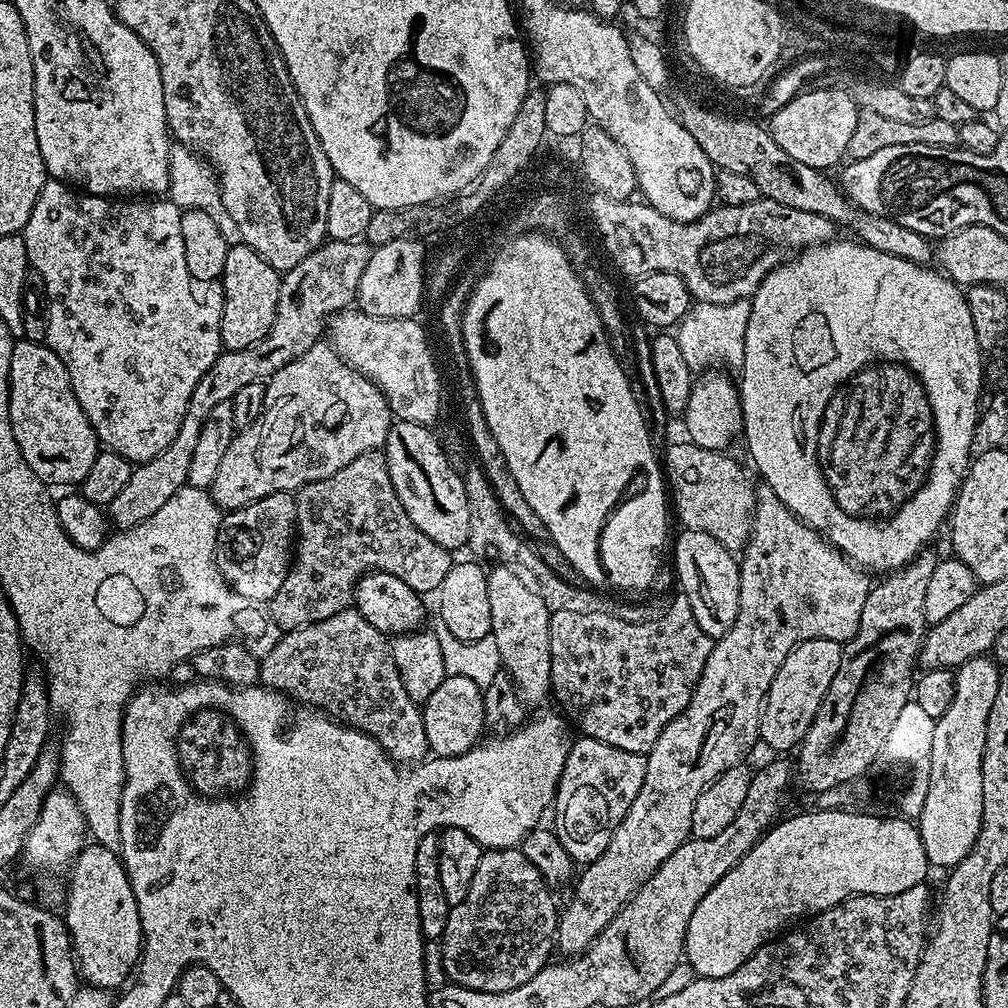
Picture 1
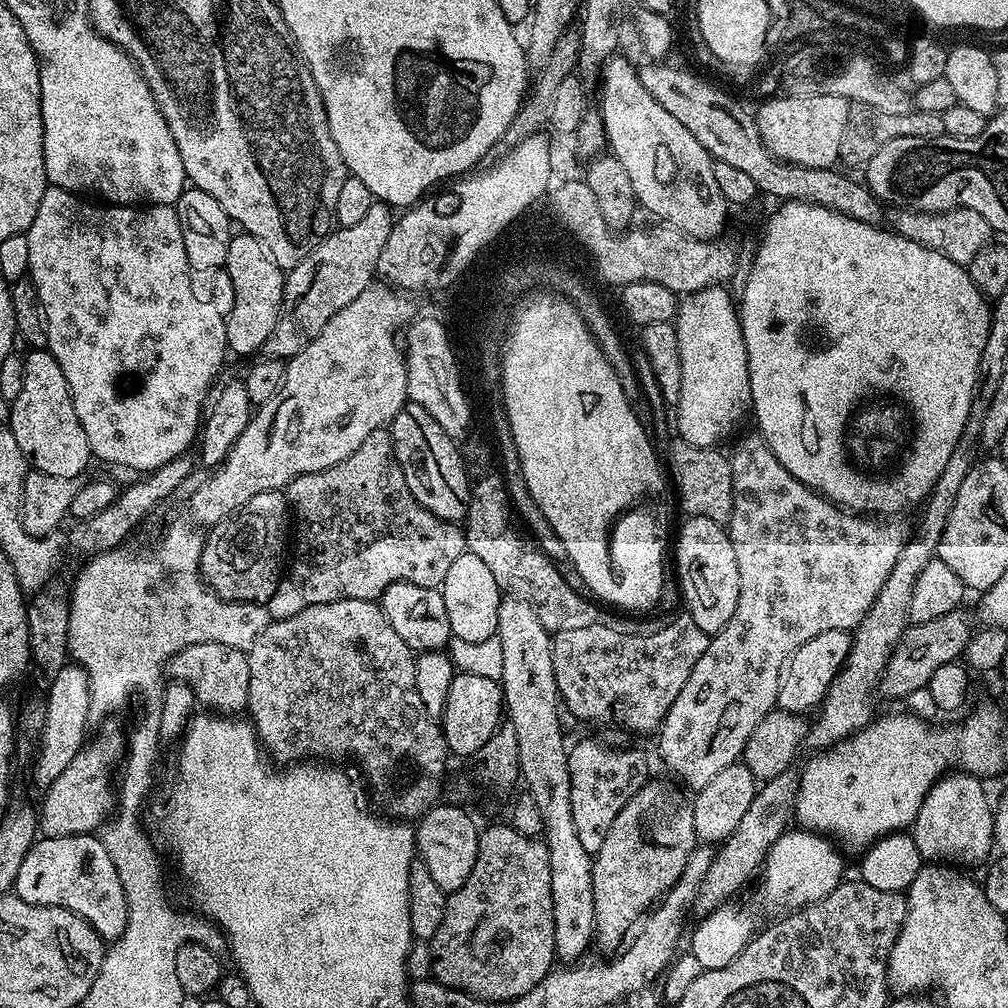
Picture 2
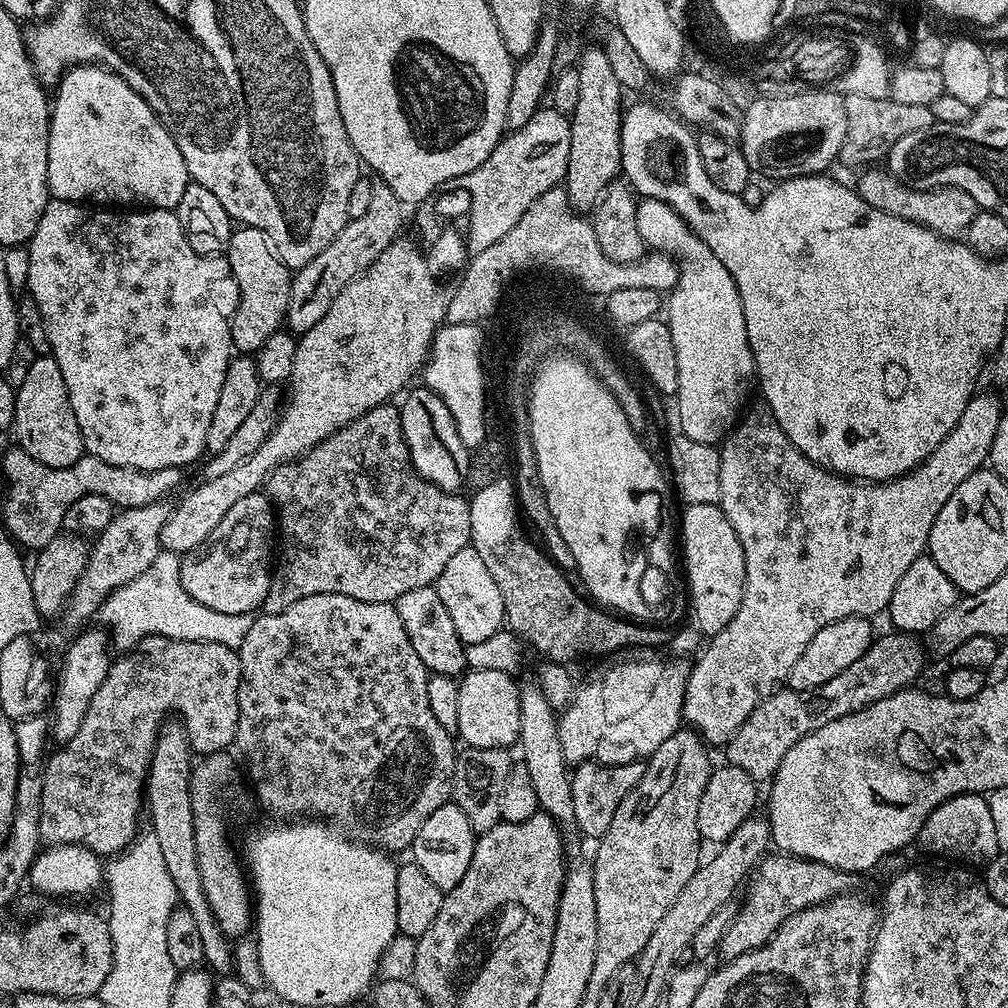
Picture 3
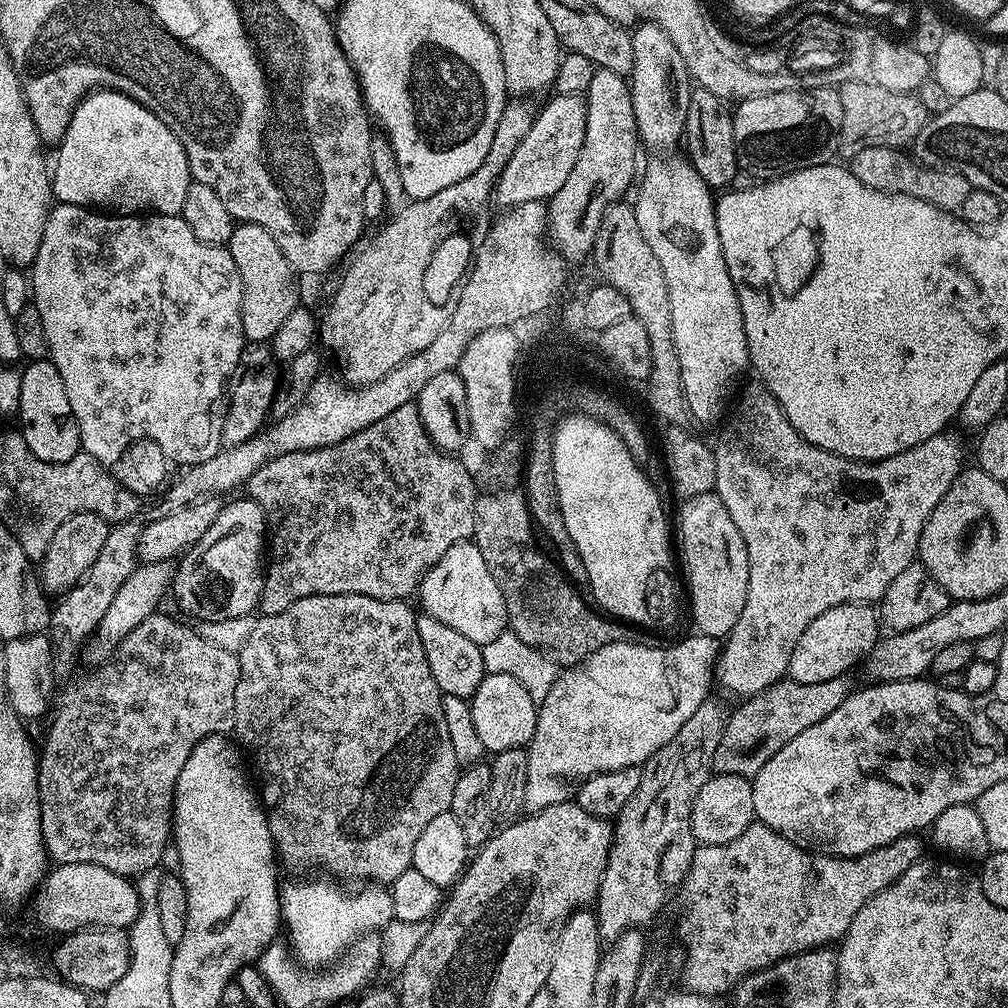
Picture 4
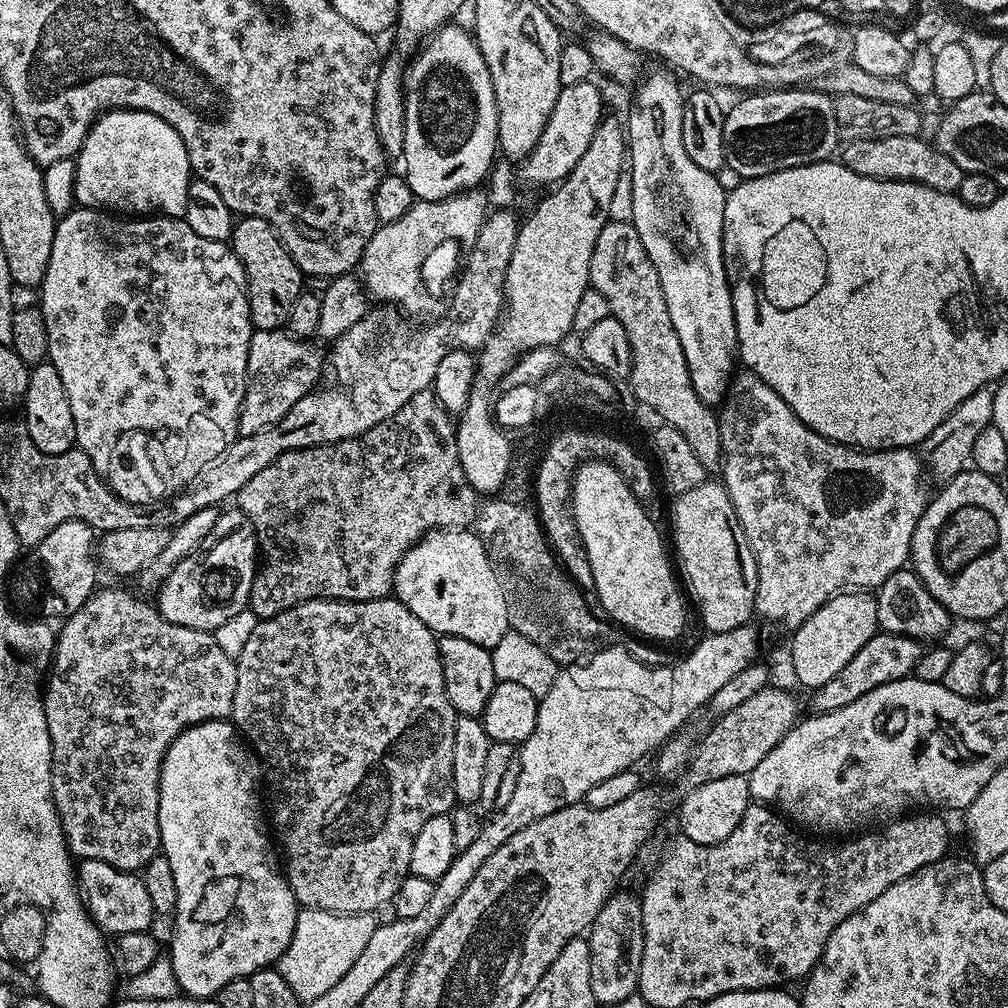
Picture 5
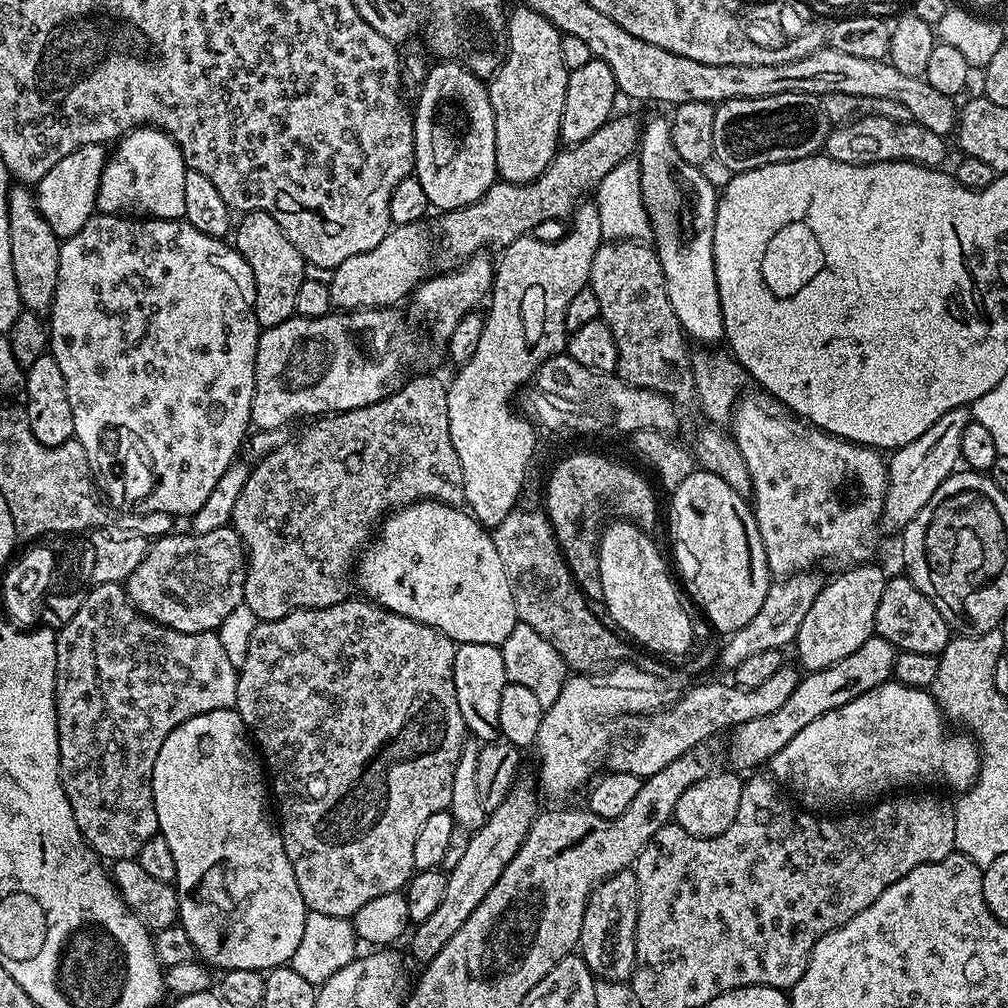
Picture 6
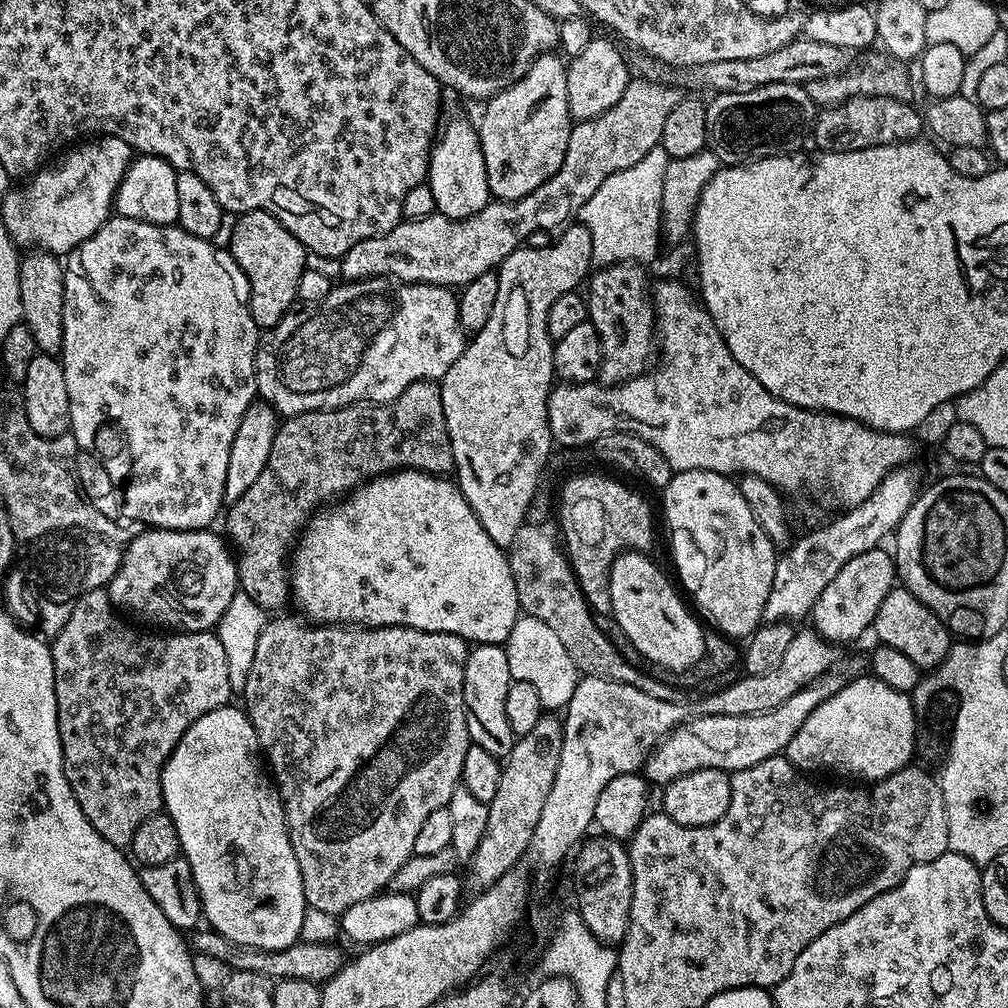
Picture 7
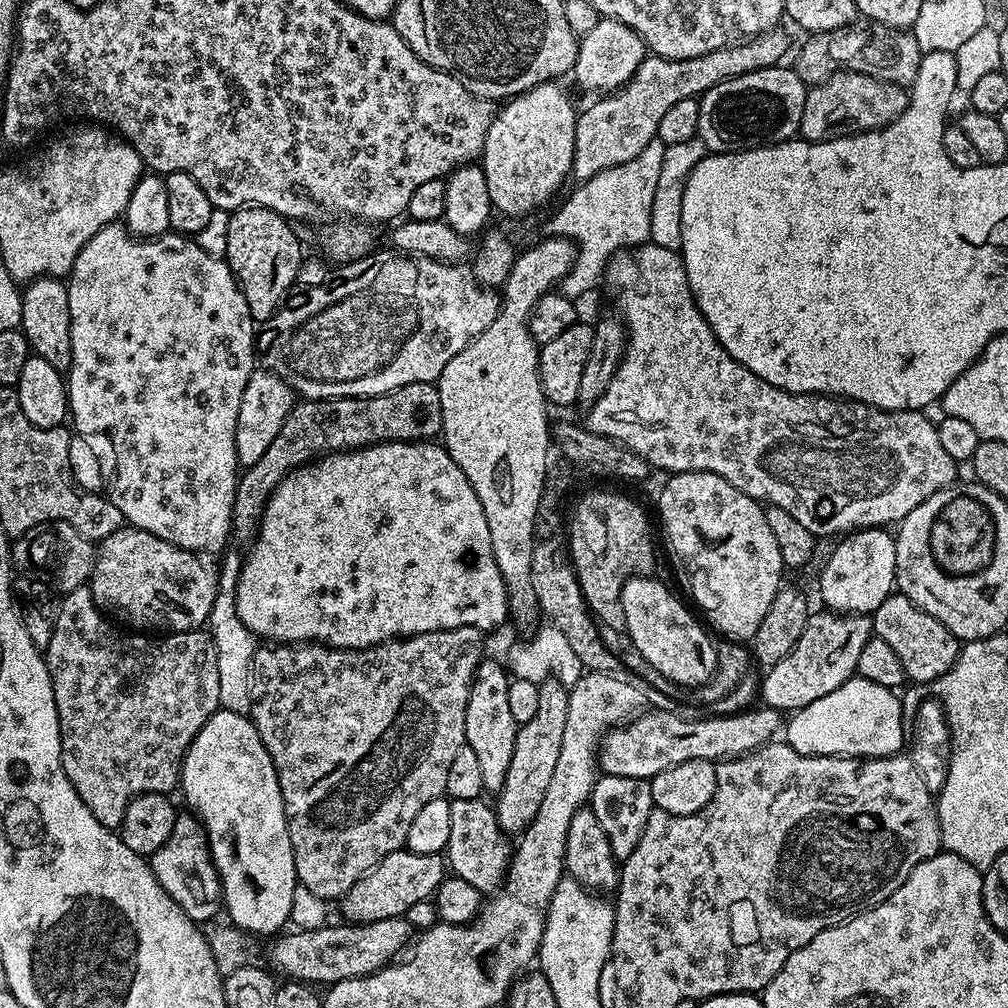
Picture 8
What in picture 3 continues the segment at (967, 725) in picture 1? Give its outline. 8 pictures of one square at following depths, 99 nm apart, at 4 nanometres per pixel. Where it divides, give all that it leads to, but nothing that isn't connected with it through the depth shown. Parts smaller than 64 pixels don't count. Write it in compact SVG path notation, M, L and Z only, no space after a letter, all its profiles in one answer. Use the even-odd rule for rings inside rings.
M980 794L955 796L942 802L942 806L938 806L926 818L918 844L932 856L945 856L948 862L963 862L968 866L987 865L1000 852L998 834L994 830L994 817L990 814L987 799Z

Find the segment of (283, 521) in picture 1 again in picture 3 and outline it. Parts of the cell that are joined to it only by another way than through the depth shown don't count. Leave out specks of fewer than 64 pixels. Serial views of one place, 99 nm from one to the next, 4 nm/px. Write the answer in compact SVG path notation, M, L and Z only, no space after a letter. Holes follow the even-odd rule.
M263 491L246 494L246 498L241 498L227 512L226 518L222 518L222 522L214 526L214 534L210 534L210 538L201 542L193 552L183 553L180 577L182 586L186 586L186 594L190 594L194 602L202 602L202 606L210 606L210 610L218 610L223 616L247 616L255 613L263 605L266 590L270 590L274 567L274 541L277 536L271 500Z

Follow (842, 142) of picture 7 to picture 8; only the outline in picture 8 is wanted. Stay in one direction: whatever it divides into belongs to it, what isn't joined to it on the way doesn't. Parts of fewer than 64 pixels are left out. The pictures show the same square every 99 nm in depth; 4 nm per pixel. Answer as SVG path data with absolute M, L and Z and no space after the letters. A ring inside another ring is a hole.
M836 71L822 83L808 88L799 135L806 140L831 140L838 136L851 136L854 132L884 128L906 110L908 94L907 88L870 78L861 72Z

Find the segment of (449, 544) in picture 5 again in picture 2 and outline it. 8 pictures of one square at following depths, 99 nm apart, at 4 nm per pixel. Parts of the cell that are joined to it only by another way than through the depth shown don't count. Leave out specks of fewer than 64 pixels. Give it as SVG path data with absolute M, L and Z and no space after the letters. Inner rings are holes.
M466 550L459 556L446 573L442 591L446 602L446 618L455 639L486 642L486 638L496 635L502 593L498 582L494 582L494 574L490 574L490 569L483 564L482 558L478 558L478 554Z

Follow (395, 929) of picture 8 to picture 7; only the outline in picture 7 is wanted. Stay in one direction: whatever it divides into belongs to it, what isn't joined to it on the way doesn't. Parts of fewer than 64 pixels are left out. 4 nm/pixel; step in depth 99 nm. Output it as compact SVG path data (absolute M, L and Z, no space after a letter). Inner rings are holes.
M196 930L187 937L186 943L196 956L209 956L218 958L227 964L232 972L257 972L269 976L274 982L298 978L313 982L327 982L334 974L338 974L346 963L346 955L335 943L311 944L297 942L291 944L286 950L271 952L261 948L250 948L236 942L230 942L226 937L211 930Z

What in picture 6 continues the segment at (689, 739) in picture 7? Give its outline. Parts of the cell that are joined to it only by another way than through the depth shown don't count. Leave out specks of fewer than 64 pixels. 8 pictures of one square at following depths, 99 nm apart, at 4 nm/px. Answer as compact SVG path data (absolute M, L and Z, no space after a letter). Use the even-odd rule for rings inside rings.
M873 634L854 650L854 654L846 654L842 662L834 662L834 666L826 666L817 672L801 675L794 686L794 694L786 698L782 710L774 710L774 714L765 714L762 718L750 718L750 722L742 722L731 729L726 748L726 760L733 769L756 768L759 764L767 765L805 726L810 726L814 718L822 718L822 714L830 714L830 710L838 710L846 706L846 702L854 702L862 694L874 690L880 684L889 683L893 679L892 671L896 661L897 649L886 638Z

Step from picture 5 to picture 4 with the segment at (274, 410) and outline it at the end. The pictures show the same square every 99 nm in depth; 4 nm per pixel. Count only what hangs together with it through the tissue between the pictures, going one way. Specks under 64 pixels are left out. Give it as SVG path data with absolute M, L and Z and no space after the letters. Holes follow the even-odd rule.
M252 342L245 347L244 353L240 356L240 367L231 381L230 391L226 396L226 415L220 431L220 442L224 448L242 446L265 427L278 387L276 367L277 361L267 343Z

